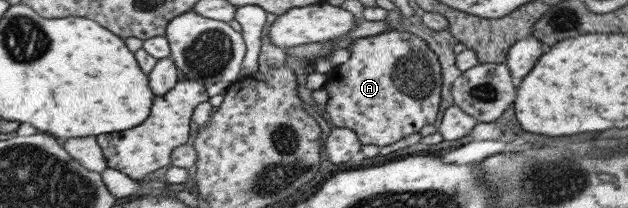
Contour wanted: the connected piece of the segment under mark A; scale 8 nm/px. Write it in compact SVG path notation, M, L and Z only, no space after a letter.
M403 29L360 37L350 41L348 61L336 69L336 83L326 83L328 102L322 107L327 120L334 127L352 129L363 145L392 145L424 125L434 124L440 99L440 66L436 54L427 43L413 33Z

